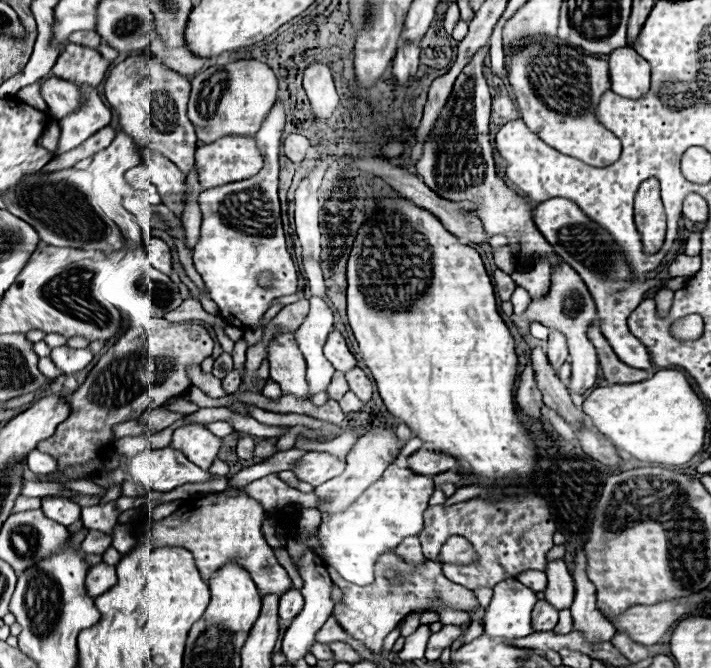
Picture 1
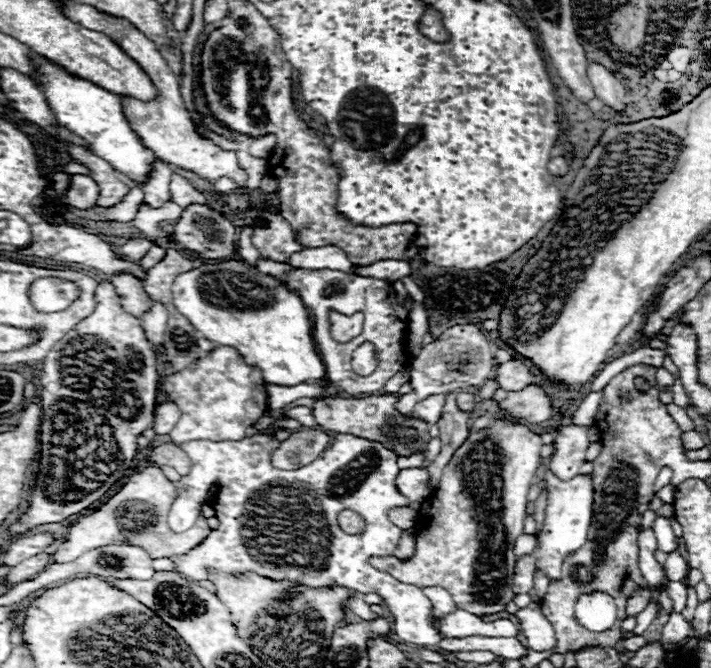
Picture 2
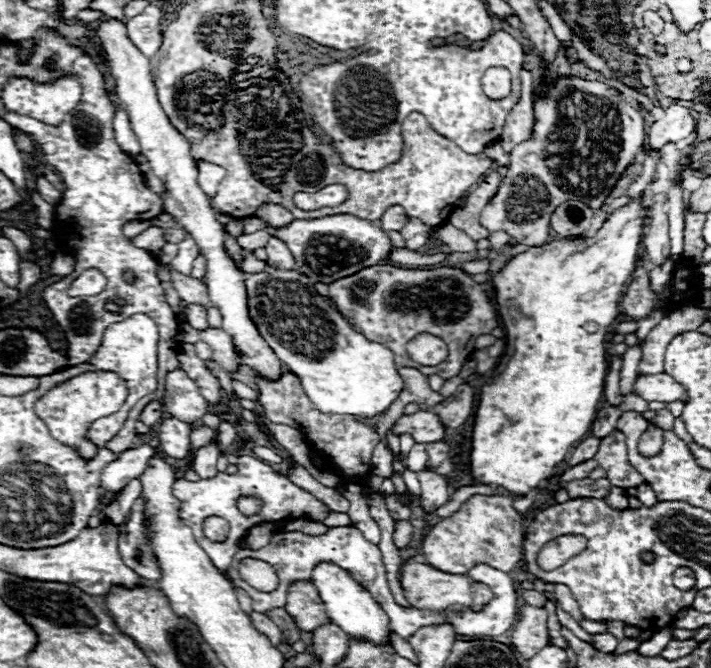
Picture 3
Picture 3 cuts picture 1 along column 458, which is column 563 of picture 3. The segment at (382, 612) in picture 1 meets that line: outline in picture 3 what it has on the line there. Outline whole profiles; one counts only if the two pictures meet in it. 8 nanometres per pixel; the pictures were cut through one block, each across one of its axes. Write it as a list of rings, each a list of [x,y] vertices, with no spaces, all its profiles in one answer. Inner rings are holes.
[[[556,584],[554,588],[558,588],[558,604],[560,604],[560,608],[566,610],[568,614],[572,614],[572,616],[578,614],[578,604],[576,604],[572,592],[564,584]]]

